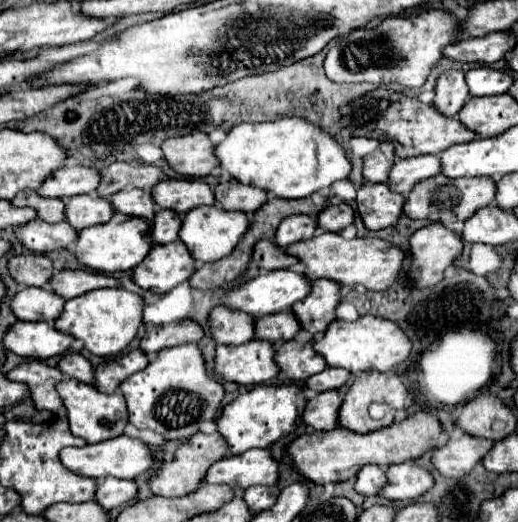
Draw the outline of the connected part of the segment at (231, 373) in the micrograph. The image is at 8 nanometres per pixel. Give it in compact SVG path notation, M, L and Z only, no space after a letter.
M255 338L243 346L217 346L213 372L223 382L265 384L279 374L279 368L275 368L275 348Z

